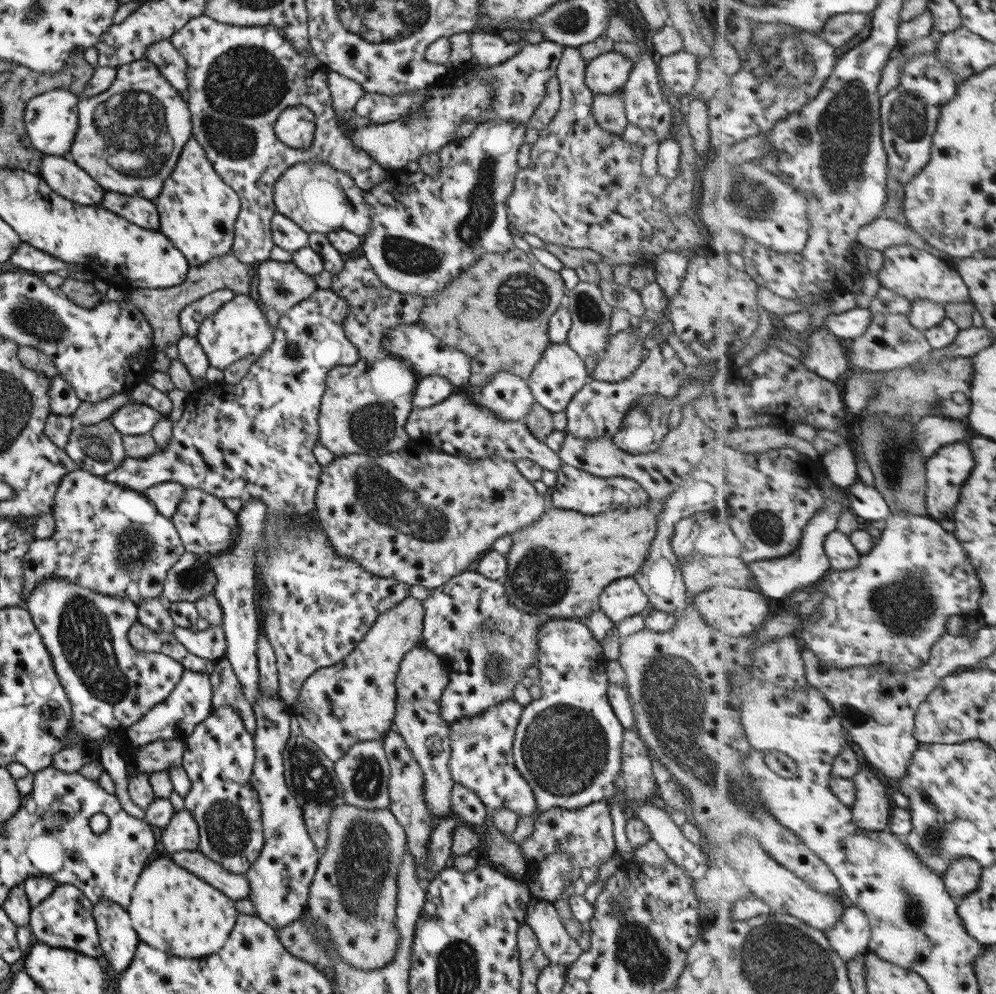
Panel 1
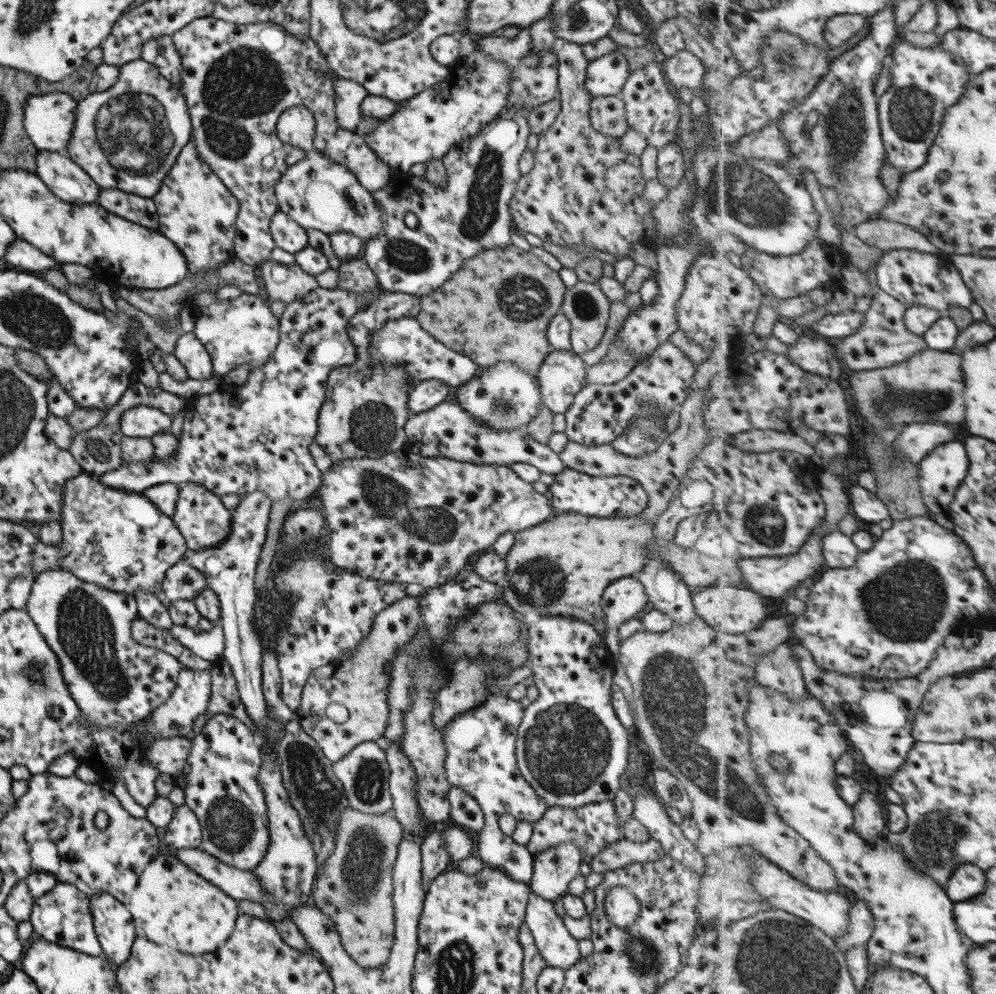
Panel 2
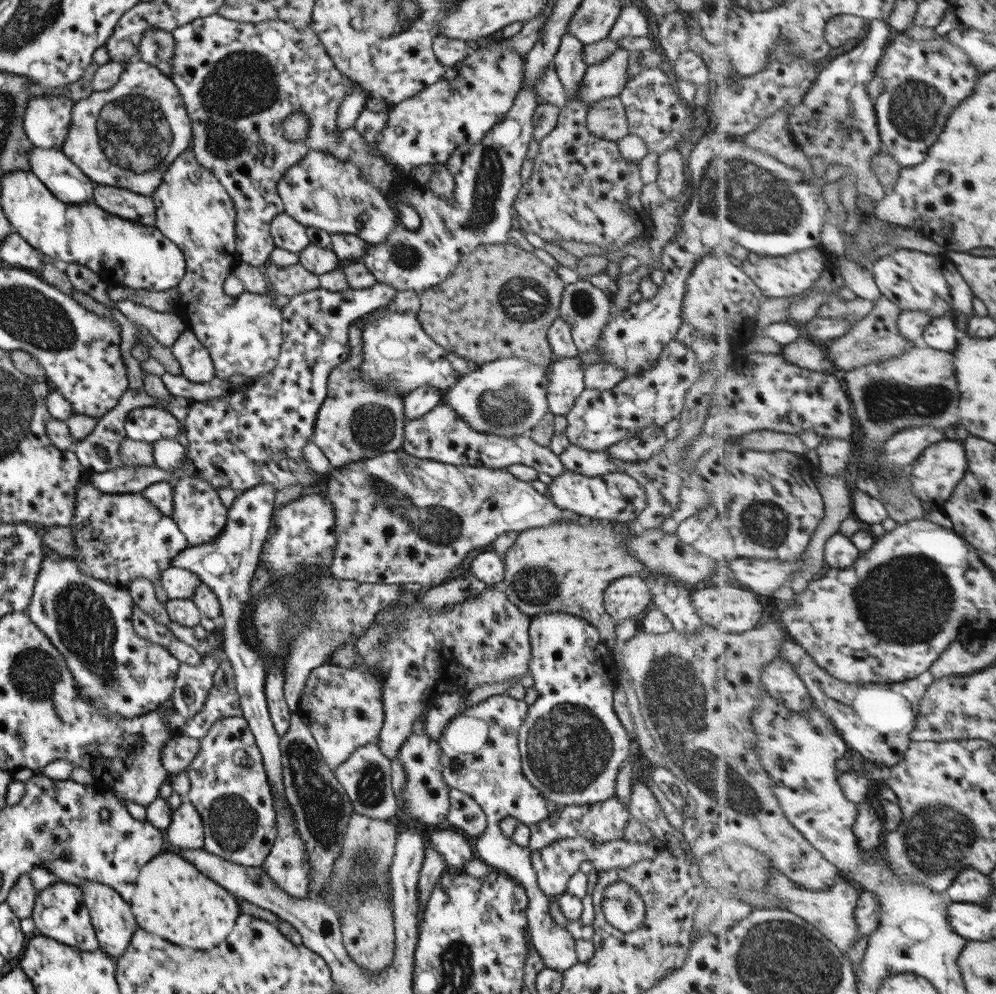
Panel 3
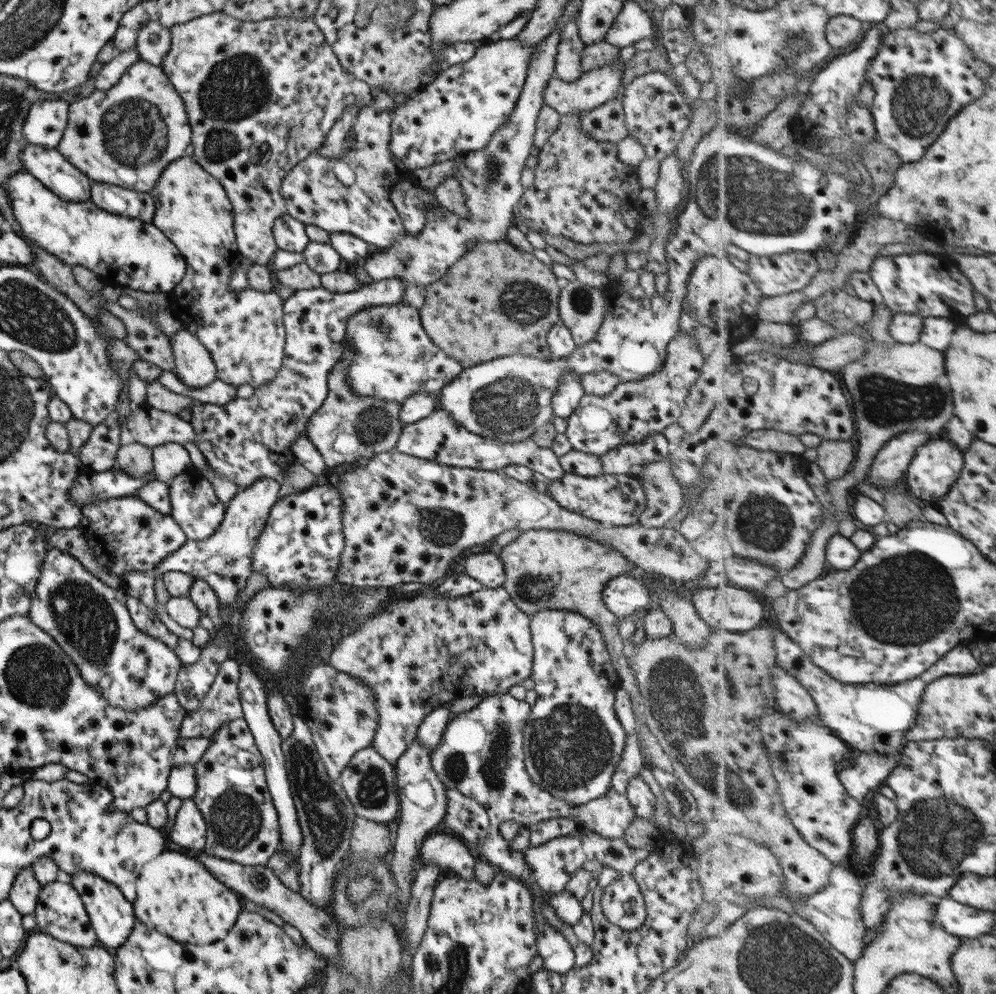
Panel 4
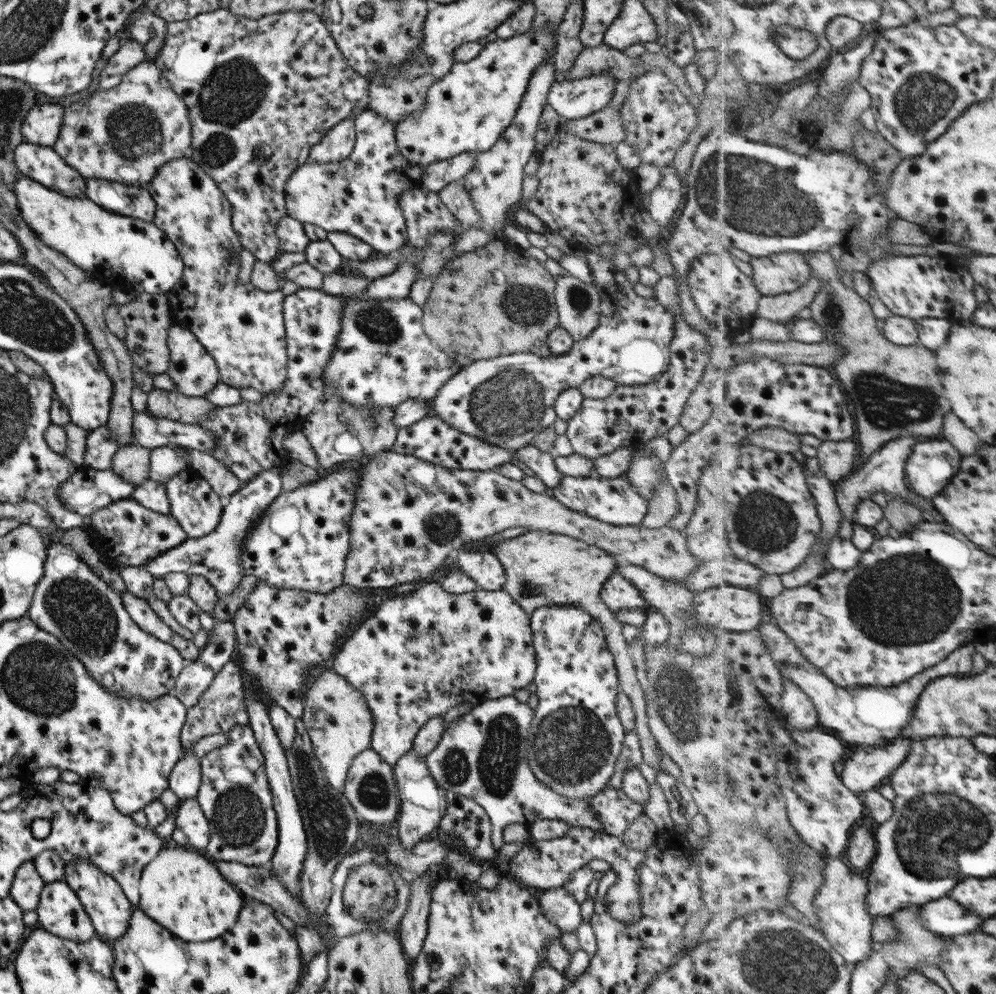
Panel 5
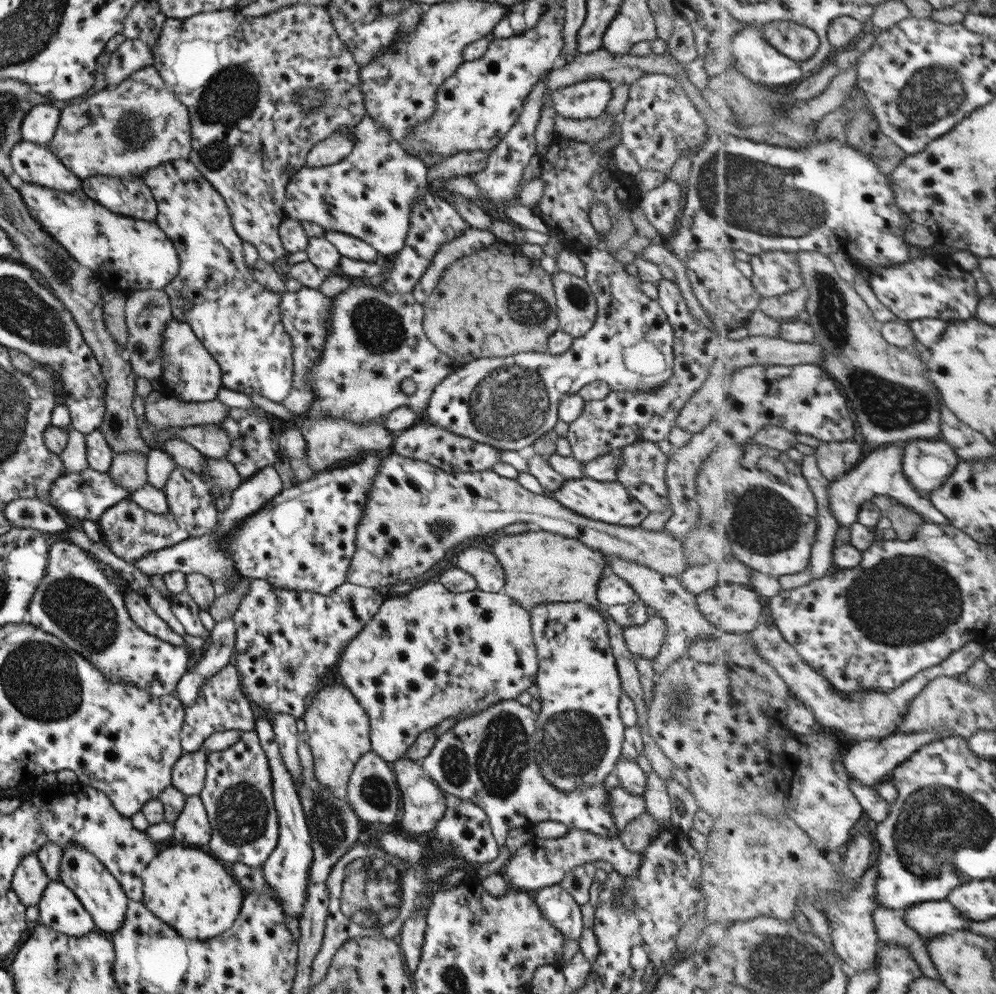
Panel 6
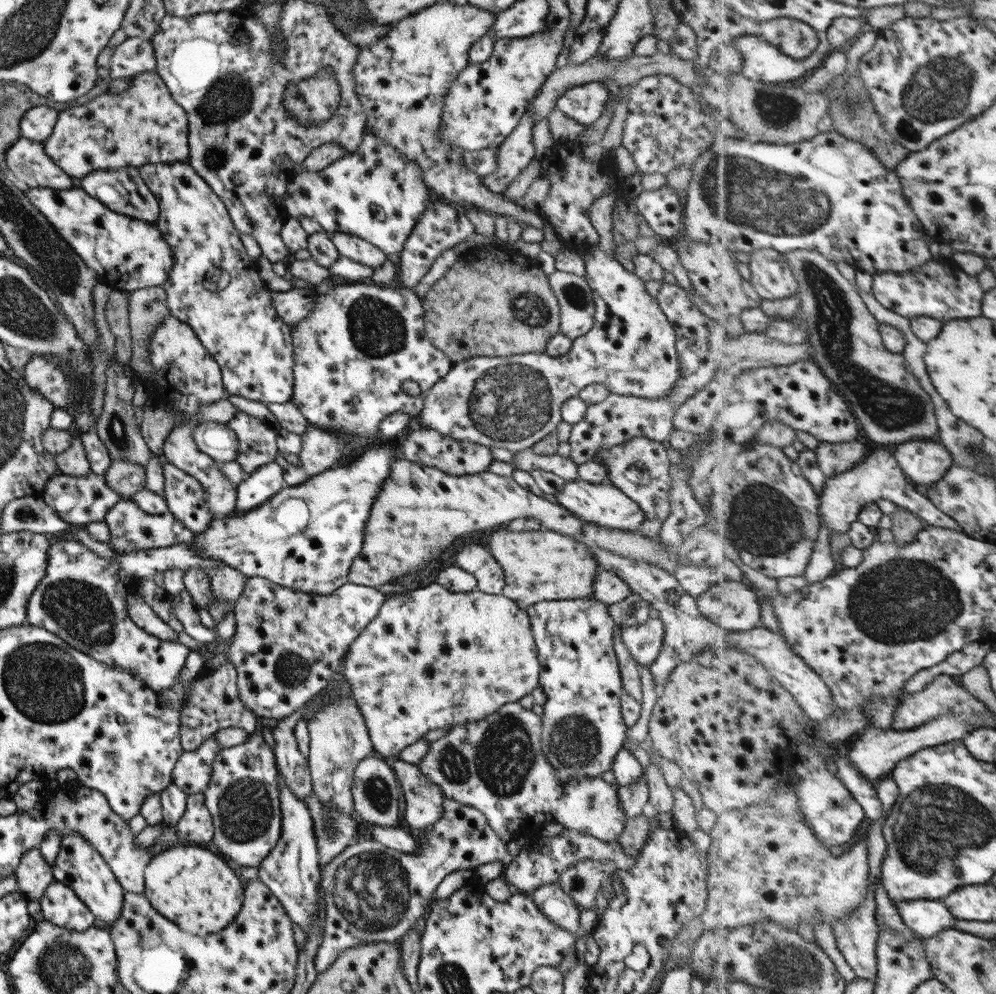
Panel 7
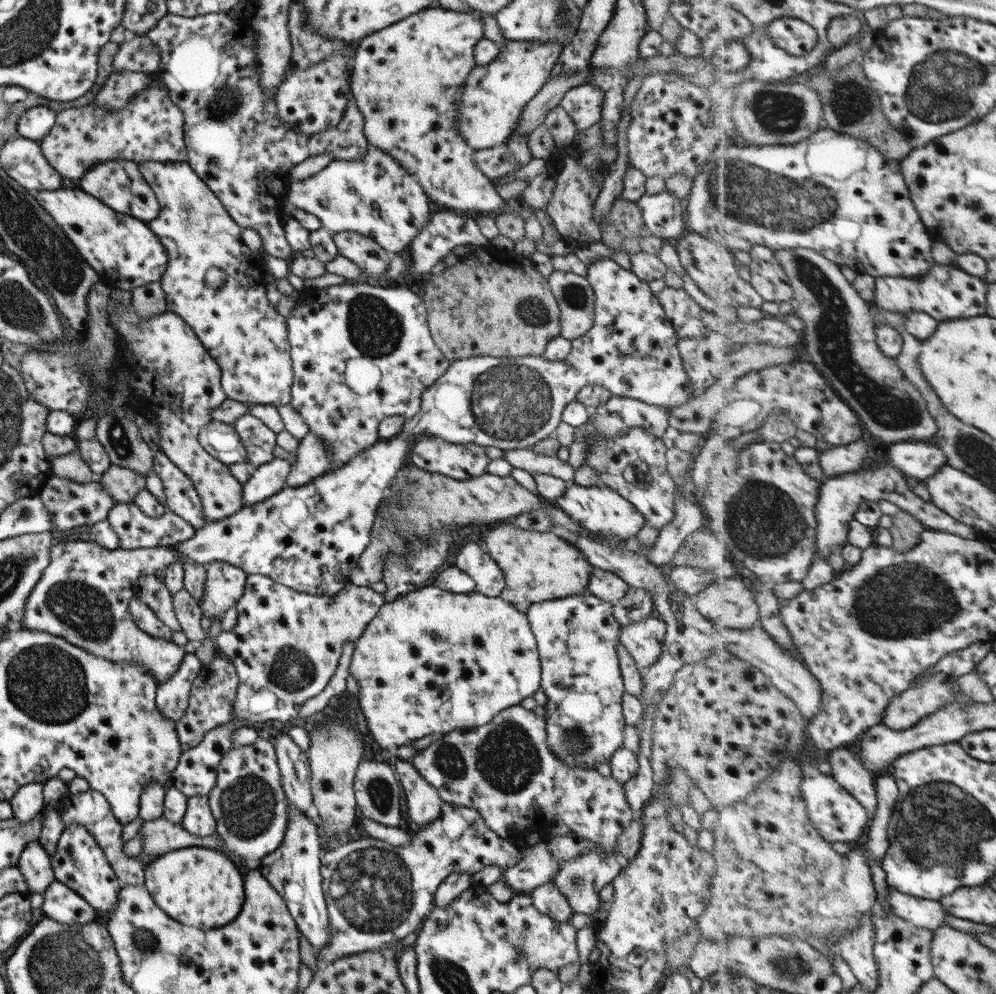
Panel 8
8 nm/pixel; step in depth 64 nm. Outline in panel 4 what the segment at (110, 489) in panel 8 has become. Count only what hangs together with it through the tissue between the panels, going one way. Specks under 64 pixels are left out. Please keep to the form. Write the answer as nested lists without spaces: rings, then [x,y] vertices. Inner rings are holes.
[[[137,442],[121,445],[115,455],[115,469],[133,479],[141,479],[152,472],[152,448]]]

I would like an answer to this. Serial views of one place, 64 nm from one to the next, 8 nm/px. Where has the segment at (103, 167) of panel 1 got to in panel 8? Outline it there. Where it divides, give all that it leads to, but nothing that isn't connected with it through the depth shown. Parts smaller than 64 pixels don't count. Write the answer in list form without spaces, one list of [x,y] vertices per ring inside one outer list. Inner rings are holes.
[[[156,78],[141,94],[127,100],[123,110],[113,114],[90,103],[63,109],[56,113],[55,124],[37,144],[50,168],[61,178],[75,180],[91,166],[105,160],[123,159],[135,164],[148,160],[161,163],[185,161],[182,123],[181,109],[170,101],[166,88]]]

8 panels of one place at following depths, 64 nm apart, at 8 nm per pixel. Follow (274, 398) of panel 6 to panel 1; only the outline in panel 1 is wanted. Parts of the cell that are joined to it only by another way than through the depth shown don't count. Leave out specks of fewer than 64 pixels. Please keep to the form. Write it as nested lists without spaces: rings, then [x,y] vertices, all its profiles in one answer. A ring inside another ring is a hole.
[[[191,136],[154,200],[158,212],[157,230],[181,252],[191,268],[231,252],[234,223],[240,206],[238,196],[219,178],[200,149]],[[240,294],[199,321],[195,339],[207,356],[208,363],[223,371],[229,364],[241,358],[248,358],[251,363],[255,362],[273,342],[273,330],[265,319],[265,312],[261,311],[252,294]]]

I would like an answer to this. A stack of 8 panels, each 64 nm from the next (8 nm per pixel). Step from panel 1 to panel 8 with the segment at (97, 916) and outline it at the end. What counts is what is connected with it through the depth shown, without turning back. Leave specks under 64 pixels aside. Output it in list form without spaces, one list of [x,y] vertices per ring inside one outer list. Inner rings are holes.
[[[67,823],[62,828],[61,835],[55,843],[55,852],[51,855],[49,862],[51,863],[54,880],[65,884],[67,888],[76,892],[93,907],[95,912],[108,913],[109,916],[109,913],[115,909],[117,893],[119,893],[122,884],[113,873],[113,869],[105,859],[103,851],[97,845],[97,841],[83,825]]]

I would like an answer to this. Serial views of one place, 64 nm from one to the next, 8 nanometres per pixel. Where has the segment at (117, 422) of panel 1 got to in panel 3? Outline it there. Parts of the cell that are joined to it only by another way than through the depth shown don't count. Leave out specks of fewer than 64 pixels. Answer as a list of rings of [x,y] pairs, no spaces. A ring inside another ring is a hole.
[[[151,405],[129,410],[123,422],[123,430],[129,439],[149,444],[161,438],[177,440],[179,434],[185,434],[183,424],[171,413]]]

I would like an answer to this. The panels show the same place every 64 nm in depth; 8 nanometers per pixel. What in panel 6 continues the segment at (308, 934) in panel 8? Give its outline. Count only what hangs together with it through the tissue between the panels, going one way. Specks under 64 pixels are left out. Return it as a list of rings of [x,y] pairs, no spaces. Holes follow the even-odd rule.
[[[254,709],[253,719],[255,719],[253,730],[257,735],[263,753],[266,755],[269,773],[271,773],[271,790],[278,822],[277,844],[261,866],[263,880],[279,896],[284,914],[288,914],[298,921],[301,916],[302,902],[305,902],[305,898],[307,898],[307,878],[309,878],[309,866],[311,866],[311,860],[313,860],[311,837],[309,837],[309,830],[307,830],[307,820],[305,820],[303,808],[299,803],[299,796],[297,796],[289,772],[283,767],[279,746],[277,740],[275,740],[271,723],[264,718],[263,714],[257,714]]]

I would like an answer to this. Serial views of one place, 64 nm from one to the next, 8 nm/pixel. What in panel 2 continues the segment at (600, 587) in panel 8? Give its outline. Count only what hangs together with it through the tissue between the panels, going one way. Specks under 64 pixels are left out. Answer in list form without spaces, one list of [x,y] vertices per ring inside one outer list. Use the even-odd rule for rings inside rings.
[[[635,576],[623,577],[605,587],[600,605],[607,629],[603,637],[605,646],[611,658],[617,660],[619,636],[616,631],[625,620],[633,619],[649,608],[647,595]]]

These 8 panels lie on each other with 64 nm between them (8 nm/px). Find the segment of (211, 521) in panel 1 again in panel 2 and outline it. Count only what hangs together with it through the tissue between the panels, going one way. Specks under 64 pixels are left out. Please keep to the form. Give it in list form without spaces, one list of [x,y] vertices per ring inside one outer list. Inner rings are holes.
[[[181,482],[177,486],[178,496],[174,514],[170,518],[177,531],[186,539],[188,551],[201,551],[220,544],[229,535],[230,528],[230,512],[222,506],[220,498],[201,485]]]

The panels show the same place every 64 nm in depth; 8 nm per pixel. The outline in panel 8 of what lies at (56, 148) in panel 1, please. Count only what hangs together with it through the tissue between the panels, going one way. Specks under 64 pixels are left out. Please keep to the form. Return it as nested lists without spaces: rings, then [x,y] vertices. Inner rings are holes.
[[[46,105],[28,108],[17,119],[16,136],[39,142],[55,124],[55,117],[56,112]]]

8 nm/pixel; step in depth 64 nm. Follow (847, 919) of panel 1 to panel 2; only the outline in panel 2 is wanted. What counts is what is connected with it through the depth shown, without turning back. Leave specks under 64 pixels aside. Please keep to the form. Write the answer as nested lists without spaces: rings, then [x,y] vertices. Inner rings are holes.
[[[857,901],[849,912],[849,932],[837,940],[841,951],[849,950],[857,944],[868,944],[875,931],[875,915],[867,901]]]

